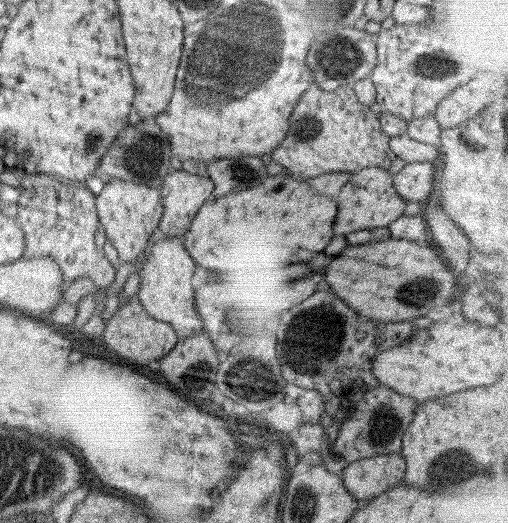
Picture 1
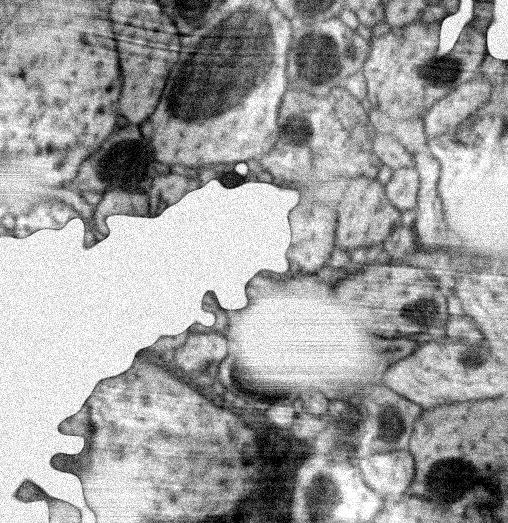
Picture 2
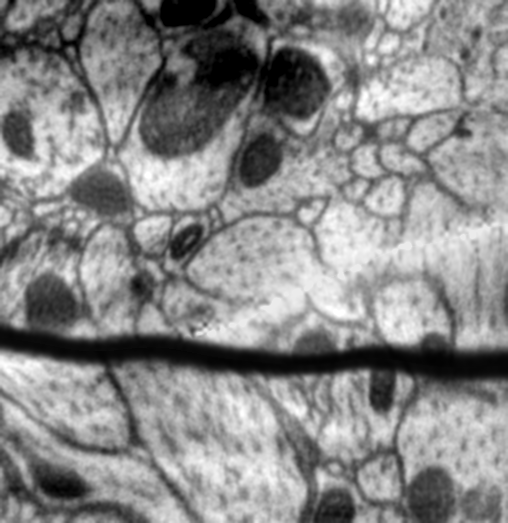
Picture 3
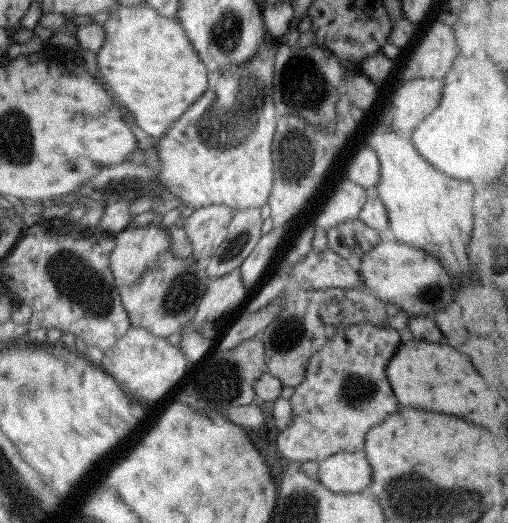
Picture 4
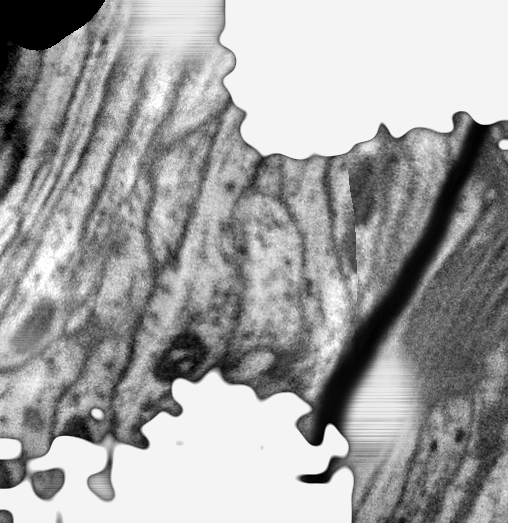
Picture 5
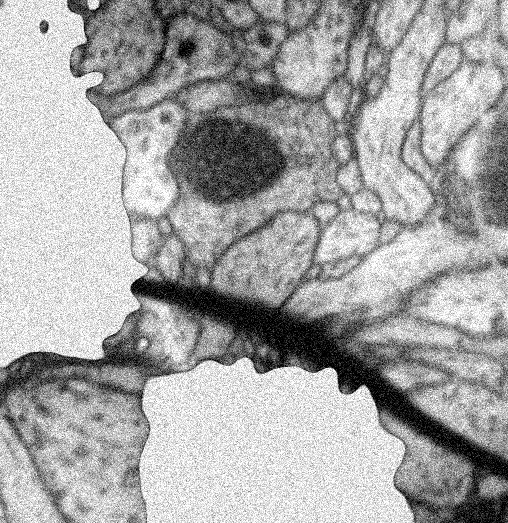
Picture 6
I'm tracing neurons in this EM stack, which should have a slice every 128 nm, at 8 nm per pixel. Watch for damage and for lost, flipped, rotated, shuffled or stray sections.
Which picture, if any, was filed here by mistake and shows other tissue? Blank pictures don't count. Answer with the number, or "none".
5

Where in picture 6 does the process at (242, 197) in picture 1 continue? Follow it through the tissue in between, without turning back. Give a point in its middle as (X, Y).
(257, 279)

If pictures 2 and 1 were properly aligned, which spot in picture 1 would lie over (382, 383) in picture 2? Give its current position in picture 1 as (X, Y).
(377, 372)

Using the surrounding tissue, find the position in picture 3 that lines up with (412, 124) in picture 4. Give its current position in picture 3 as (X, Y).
(427, 149)

